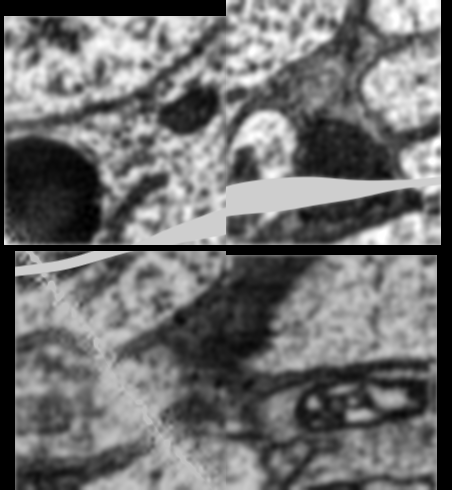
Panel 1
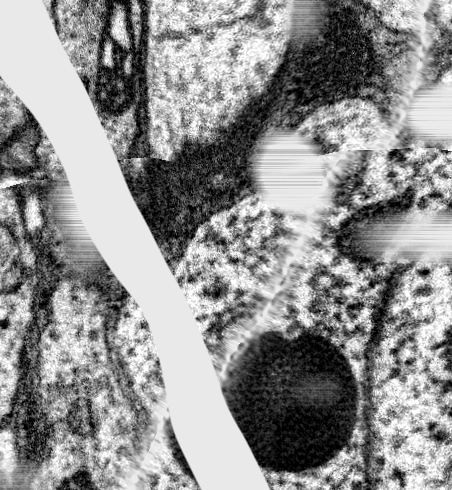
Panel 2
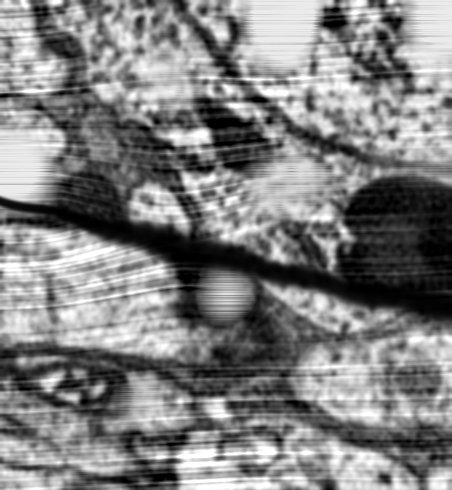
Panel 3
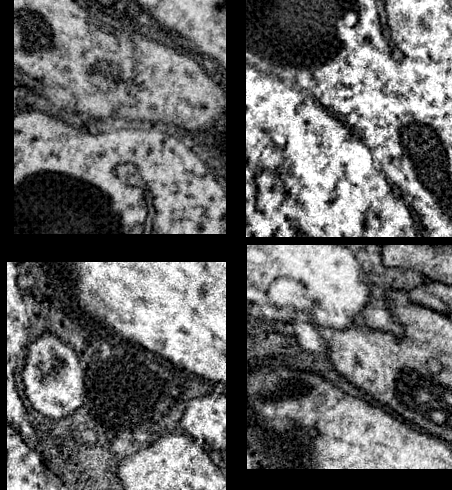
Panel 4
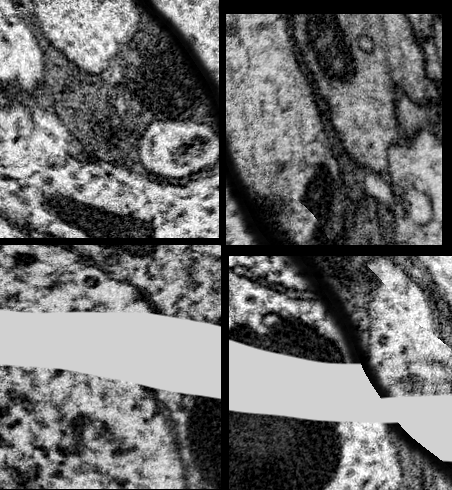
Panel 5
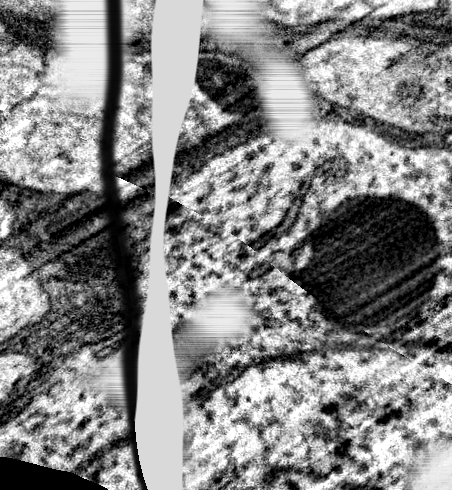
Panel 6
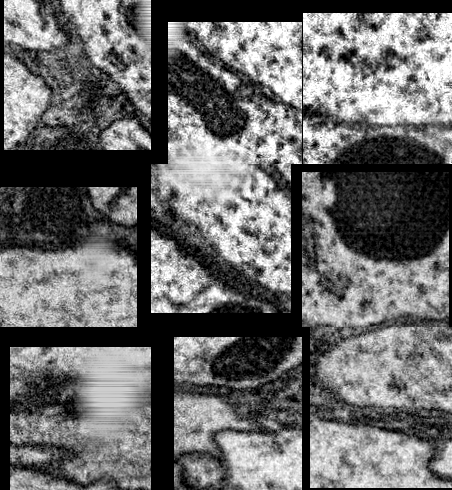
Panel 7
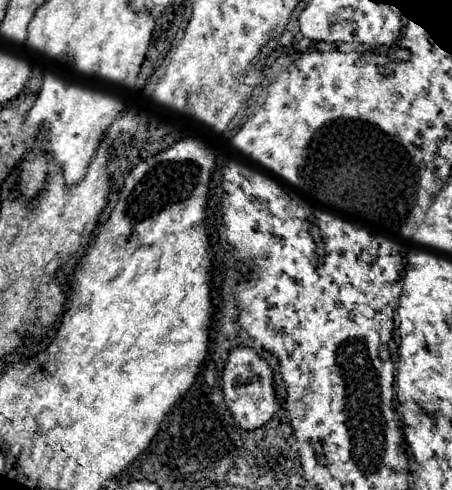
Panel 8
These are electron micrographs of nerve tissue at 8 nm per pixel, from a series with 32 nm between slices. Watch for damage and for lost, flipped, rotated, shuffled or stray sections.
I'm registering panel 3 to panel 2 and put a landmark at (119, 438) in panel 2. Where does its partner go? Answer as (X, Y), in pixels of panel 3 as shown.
(441, 335)

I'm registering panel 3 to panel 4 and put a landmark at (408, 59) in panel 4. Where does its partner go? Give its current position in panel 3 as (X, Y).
(280, 229)

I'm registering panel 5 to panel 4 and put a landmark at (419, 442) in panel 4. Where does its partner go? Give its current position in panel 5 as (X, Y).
(284, 52)

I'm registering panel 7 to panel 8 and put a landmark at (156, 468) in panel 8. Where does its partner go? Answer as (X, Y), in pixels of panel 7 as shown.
(1, 228)

